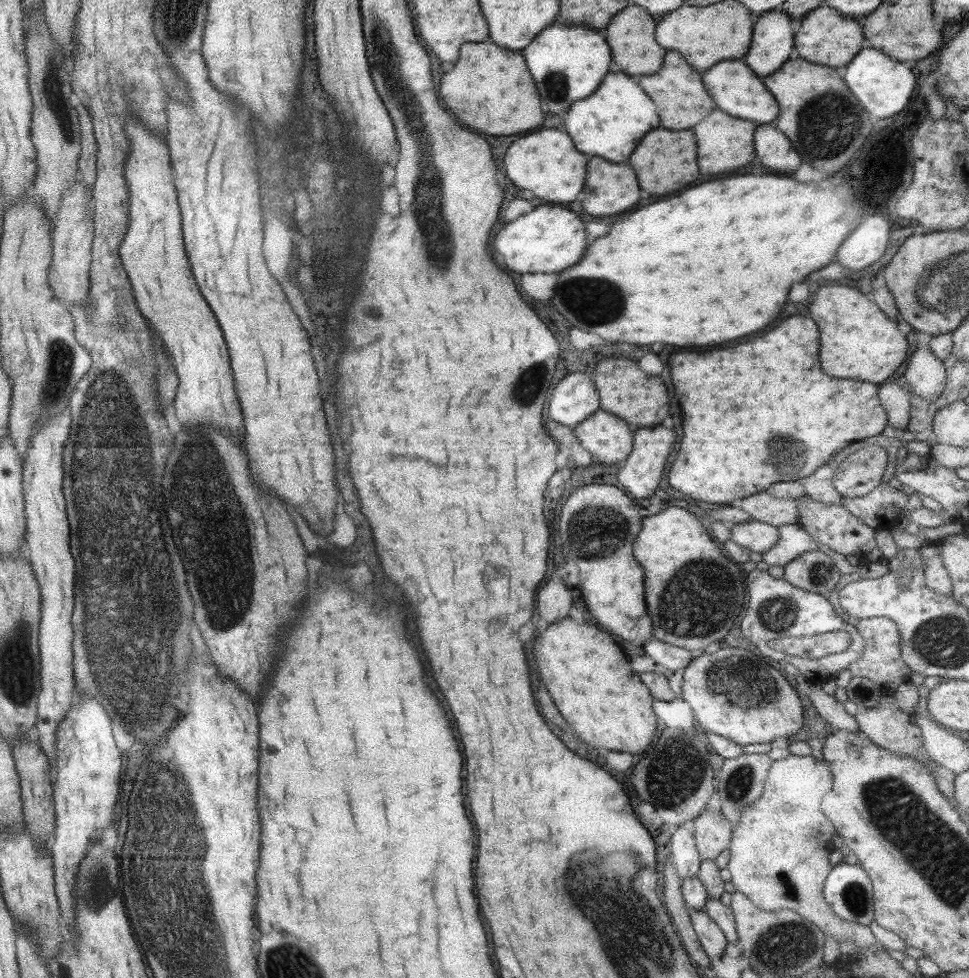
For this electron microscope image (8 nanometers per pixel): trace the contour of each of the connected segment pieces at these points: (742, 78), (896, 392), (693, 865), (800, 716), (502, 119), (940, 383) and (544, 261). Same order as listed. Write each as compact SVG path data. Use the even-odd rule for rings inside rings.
M728 60L728 62L718 62L716 66L712 66L706 74L704 74L704 86L708 90L708 94L714 98L716 106L732 116L740 116L744 120L752 120L758 124L768 124L774 118L778 118L780 106L774 100L774 96L768 92L768 88L764 86L762 78L758 74L754 74L744 62L740 60Z
M895 382L879 387L878 396L887 412L888 426L907 429L910 418L910 389L902 388Z
M681 826L672 829L668 846L678 876L681 879L696 877L702 858L698 852L693 833Z
M724 648L716 654L703 653L692 659L683 674L682 696L694 711L697 726L732 740L736 744L760 744L773 742L779 736L788 738L804 726L804 708L797 692L797 685L788 676L778 672L778 666L770 668L764 658L744 648Z
M466 42L462 46L454 70L442 78L440 96L464 124L494 136L520 134L544 122L542 100L524 58L492 42Z
M917 347L904 372L912 391L926 402L938 398L945 389L947 372L945 364L936 358L928 347Z
M538 206L532 212L520 216L518 220L502 226L502 230L494 236L494 250L504 256L506 268L520 274L560 274L562 270L574 266L584 256L586 248L586 224L580 220L578 214L562 206Z

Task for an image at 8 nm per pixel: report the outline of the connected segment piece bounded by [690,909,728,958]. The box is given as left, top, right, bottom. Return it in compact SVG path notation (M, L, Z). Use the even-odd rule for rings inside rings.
M690 909L690 916L693 929L705 953L710 958L722 956L728 943L724 931L705 910Z

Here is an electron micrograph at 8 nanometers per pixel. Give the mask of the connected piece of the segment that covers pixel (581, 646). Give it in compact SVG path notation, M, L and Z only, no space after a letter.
M564 618L550 624L548 630L536 638L534 662L552 700L574 732L590 744L640 754L650 746L656 732L658 720L652 712L654 698L640 682L640 676L632 672L626 654L612 636L596 626Z

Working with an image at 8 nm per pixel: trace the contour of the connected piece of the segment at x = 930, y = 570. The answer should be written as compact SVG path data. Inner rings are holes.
M939 542L930 544L928 547L920 548L920 556L927 565L924 571L925 584L930 590L945 595L951 598L952 595L952 580L950 580L949 573L944 568L942 557L940 557Z

